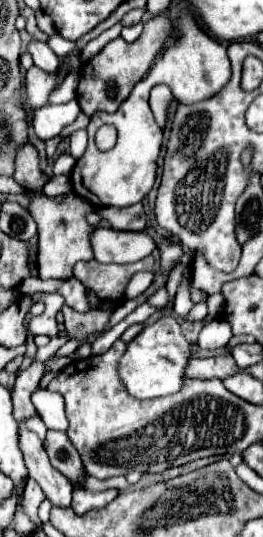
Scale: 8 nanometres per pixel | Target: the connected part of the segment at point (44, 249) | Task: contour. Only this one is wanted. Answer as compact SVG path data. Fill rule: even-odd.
M67 194L63 198L63 202L59 202L59 204L47 196L33 196L29 210L37 224L39 278L43 278L43 280L73 278L73 266L79 260L91 260L91 242L89 242L91 226L87 224L85 214L91 212L93 206L73 194Z

